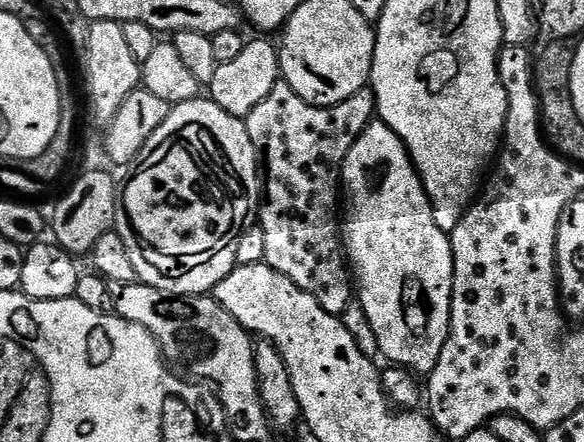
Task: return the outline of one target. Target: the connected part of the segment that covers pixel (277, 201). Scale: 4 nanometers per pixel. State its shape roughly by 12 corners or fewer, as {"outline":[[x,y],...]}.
{"outline":[[285,81],[244,119],[264,261],[339,317],[352,271],[342,163],[373,90],[336,107]]}

